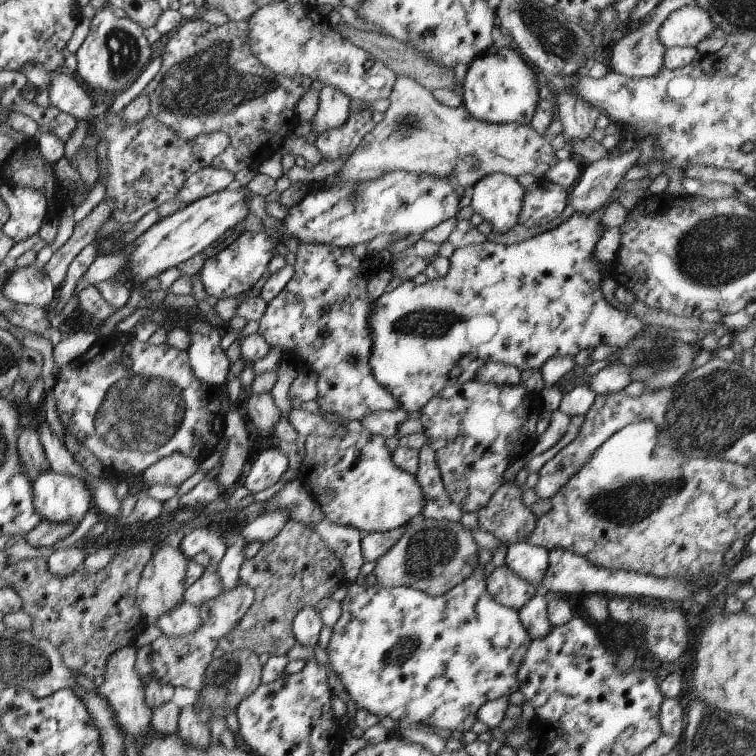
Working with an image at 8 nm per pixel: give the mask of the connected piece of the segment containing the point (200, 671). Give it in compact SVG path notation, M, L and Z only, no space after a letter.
M239 581L233 589L225 589L216 598L201 603L198 607L200 626L194 632L177 637L161 634L149 644L145 656L145 660L149 660L149 668L139 670L143 682L147 680L147 672L152 668L151 675L161 683L168 683L172 688L189 688L199 694L204 686L204 675L212 660L211 654L216 648L216 642L240 621L253 600L253 590Z

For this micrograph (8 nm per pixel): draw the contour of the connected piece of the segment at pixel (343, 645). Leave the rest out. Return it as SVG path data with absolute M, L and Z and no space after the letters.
M478 564L475 565L468 578L465 578L460 584L453 586L443 595L438 595L437 597L431 597L412 587L384 588L377 584L373 586L355 583L347 584L347 595L340 602L340 616L330 628L330 638L325 652L327 653L329 668L335 673L351 701L357 704L357 708L377 716L379 720L389 717L403 726L413 727L428 724L429 726L463 733L470 730L470 727L476 722L477 710L485 702L501 696L507 697L510 693L518 690L515 681L516 671L531 639L523 629L517 612L513 608L498 604L487 593L482 569Z

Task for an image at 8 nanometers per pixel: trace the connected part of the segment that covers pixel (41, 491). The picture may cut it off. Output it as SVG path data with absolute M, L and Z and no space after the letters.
M49 467L32 483L32 506L44 520L53 523L71 523L75 528L86 511L93 508L89 494L87 484L83 480L64 473L55 473Z

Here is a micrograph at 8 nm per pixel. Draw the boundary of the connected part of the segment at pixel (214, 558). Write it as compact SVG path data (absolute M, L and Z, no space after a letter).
M195 528L185 536L178 536L176 542L181 553L188 559L195 557L198 553L205 552L210 559L207 568L214 570L218 568L223 554L226 552L225 540L217 532L209 532L205 528Z

